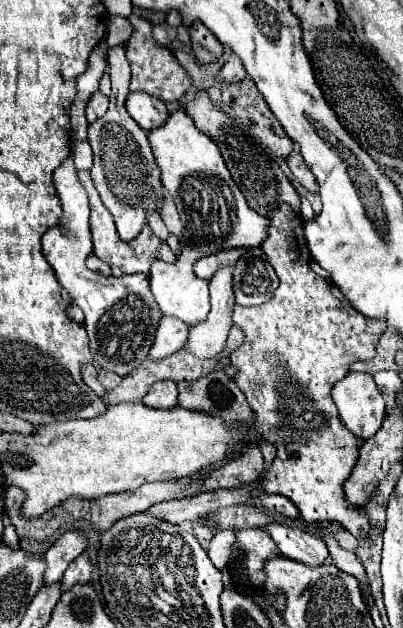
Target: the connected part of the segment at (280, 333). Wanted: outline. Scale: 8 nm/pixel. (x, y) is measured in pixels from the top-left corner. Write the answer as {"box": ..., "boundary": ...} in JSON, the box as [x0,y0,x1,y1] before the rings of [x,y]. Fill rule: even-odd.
{"box":[231,204,387,538],"boundary":[[[279,204],[275,210],[271,210],[267,236],[261,242],[261,250],[279,276],[279,288],[263,306],[235,306],[233,324],[245,332],[245,342],[231,354],[231,366],[239,370],[235,382],[255,412],[257,424],[263,424],[265,440],[273,442],[277,448],[271,470],[262,480],[263,489],[268,494],[287,496],[299,508],[305,522],[337,522],[353,536],[365,538],[369,532],[365,510],[352,507],[343,490],[343,482],[349,478],[351,468],[357,462],[359,446],[357,438],[343,426],[339,418],[337,406],[331,398],[331,388],[349,372],[349,364],[357,360],[371,360],[375,356],[379,336],[387,330],[387,324],[359,314],[333,282],[317,276],[311,270],[311,254],[303,236],[303,220],[289,204]]]}

